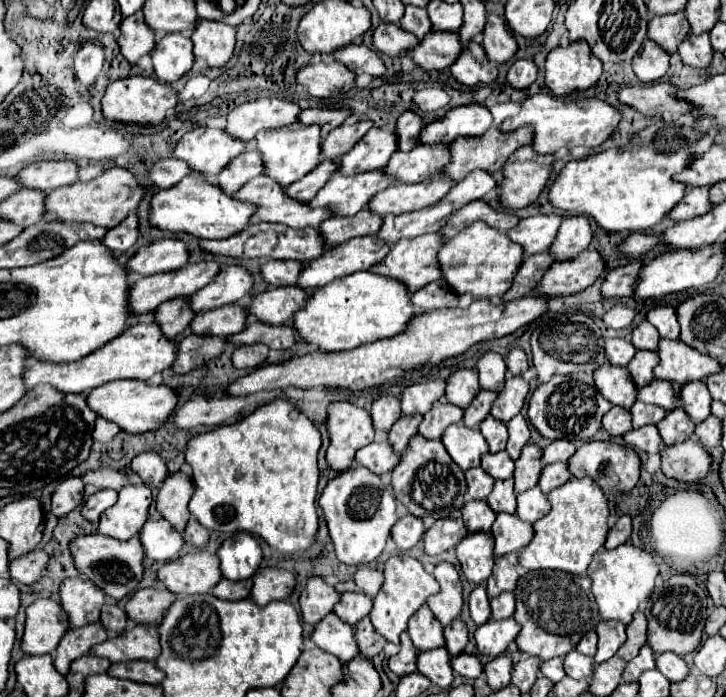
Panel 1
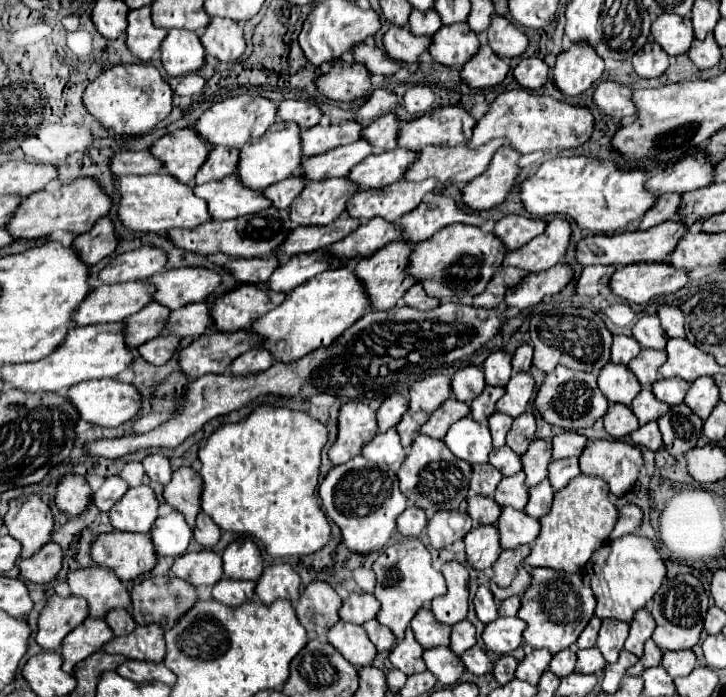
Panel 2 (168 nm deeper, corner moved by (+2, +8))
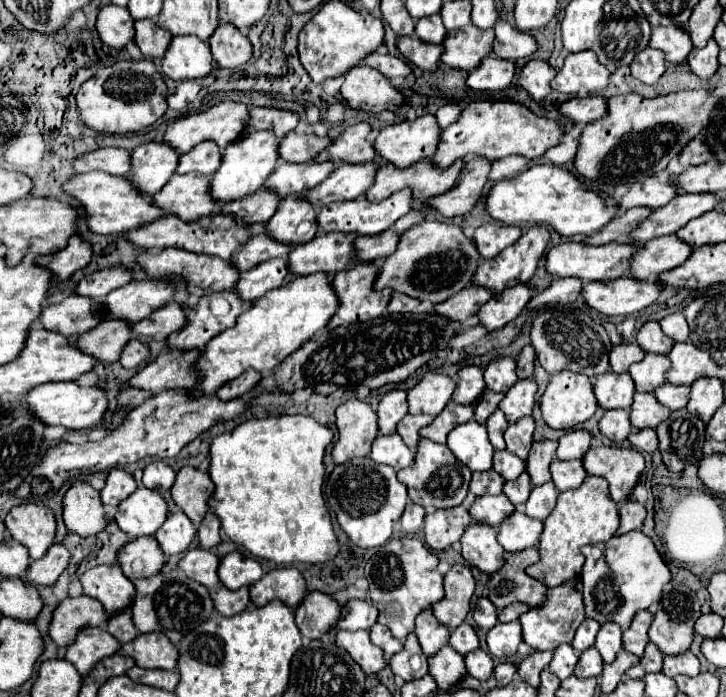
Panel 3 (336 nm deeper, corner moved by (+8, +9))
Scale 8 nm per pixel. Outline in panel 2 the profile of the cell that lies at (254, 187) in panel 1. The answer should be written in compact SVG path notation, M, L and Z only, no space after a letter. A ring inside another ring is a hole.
M231 174L217 182L195 186L195 194L207 200L213 220L231 220L271 206L271 200L265 198L263 192L243 186L237 174Z

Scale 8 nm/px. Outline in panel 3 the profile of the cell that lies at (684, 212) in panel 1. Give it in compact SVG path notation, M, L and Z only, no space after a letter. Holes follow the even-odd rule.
M637 207L637 209L629 209L625 213L619 213L617 217L613 217L613 221L609 221L609 225L605 225L605 229L589 235L587 239L583 239L583 243L587 245L605 245L605 243L613 243L613 241L623 241L623 237L627 233L631 233L647 215L651 213L651 209L647 207Z

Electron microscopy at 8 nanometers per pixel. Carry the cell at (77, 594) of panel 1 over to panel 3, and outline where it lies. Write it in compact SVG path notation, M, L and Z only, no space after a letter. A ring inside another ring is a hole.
M97 565L85 571L79 581L83 583L83 593L101 601L111 615L127 609L135 597L135 585L123 575L119 565Z

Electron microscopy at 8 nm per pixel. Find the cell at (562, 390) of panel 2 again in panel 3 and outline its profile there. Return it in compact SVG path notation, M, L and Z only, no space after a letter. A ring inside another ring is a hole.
M573 371L553 375L541 399L541 411L549 427L565 431L593 417L597 401L589 377Z

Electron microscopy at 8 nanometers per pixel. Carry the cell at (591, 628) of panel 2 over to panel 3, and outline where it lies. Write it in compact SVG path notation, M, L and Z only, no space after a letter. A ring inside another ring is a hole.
M585 619L581 625L579 625L579 629L577 629L577 633L575 633L575 639L573 639L573 649L577 651L577 653L583 653L585 649L589 649L589 647L593 647L593 643L595 643L595 635L597 635L597 631L599 631L599 623L597 621L593 621L593 619Z

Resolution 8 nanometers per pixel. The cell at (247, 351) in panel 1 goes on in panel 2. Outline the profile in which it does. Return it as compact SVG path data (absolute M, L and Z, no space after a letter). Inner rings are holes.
M253 348L231 362L231 374L243 376L251 372L261 372L261 370L267 370L271 364L273 364L273 358L263 348Z

